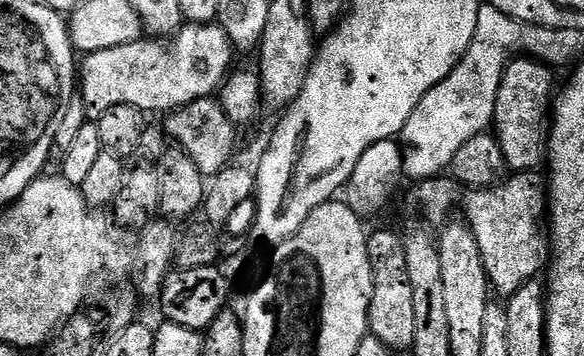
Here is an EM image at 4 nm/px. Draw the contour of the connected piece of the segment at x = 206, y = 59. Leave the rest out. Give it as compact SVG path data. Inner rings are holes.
M216 24L182 25L168 44L161 40L142 40L86 54L79 62L79 96L85 105L85 117L96 120L107 112L107 108L117 108L119 104L131 104L146 112L180 110L195 100L216 95L234 69L233 57L235 51L231 40L223 28Z

